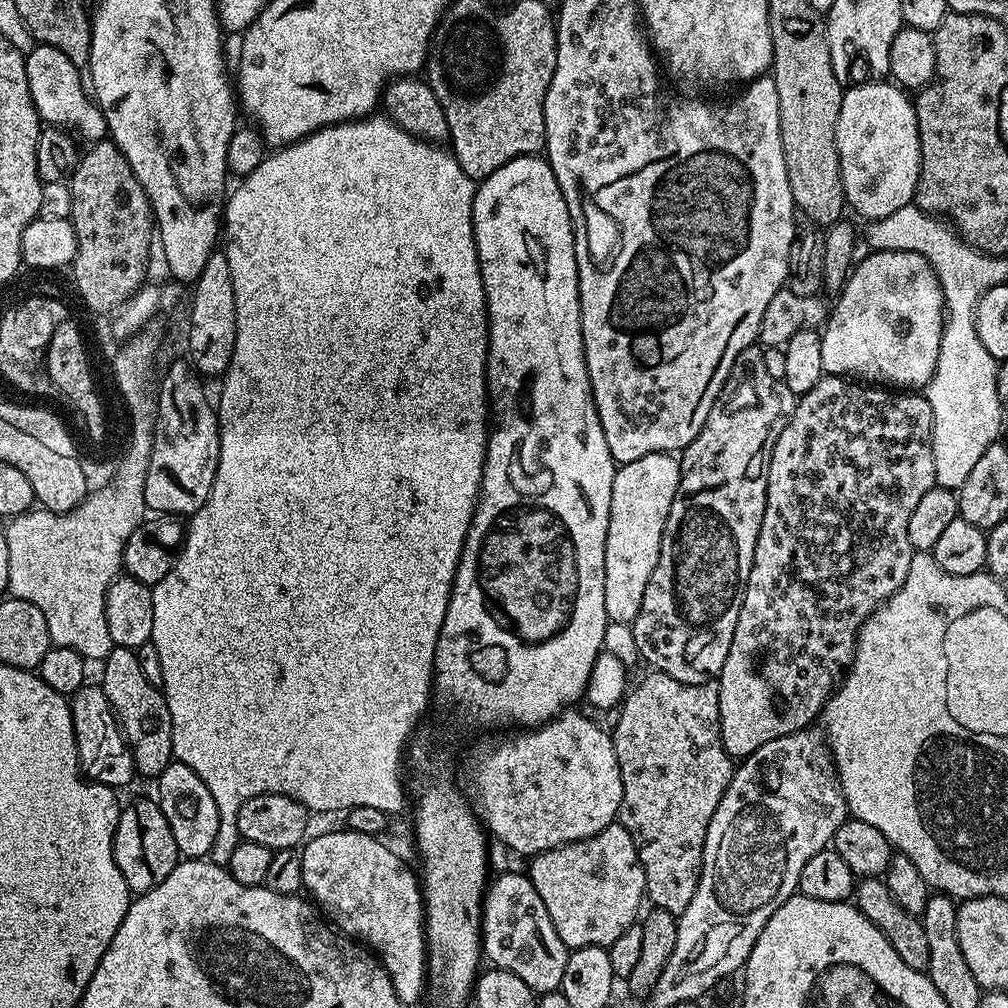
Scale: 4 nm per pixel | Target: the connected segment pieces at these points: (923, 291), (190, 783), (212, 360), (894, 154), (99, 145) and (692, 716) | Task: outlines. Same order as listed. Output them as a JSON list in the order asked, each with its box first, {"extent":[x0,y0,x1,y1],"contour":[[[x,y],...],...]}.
[{"extent":[822,250,944,390],"contour":[[[872,250],[864,261],[857,263],[848,273],[848,280],[835,297],[836,305],[831,305],[826,323],[822,328],[822,366],[830,376],[855,378],[860,382],[871,382],[873,385],[891,386],[896,390],[924,390],[932,380],[934,370],[938,366],[938,350],[942,346],[944,334],[944,295],[940,289],[940,280],[934,274],[930,262],[917,252],[895,252],[894,250]]]},{"extent":[155,762,220,857],"contour":[[[173,762],[160,772],[155,784],[155,795],[158,797],[162,814],[166,814],[166,822],[170,822],[170,834],[174,834],[174,842],[181,857],[207,857],[214,846],[214,838],[218,838],[220,815],[210,790],[206,790],[206,782],[202,782],[202,778],[198,778],[198,774],[190,770],[190,766]]]},{"extent":[187,250,236,377],"contour":[[[222,250],[214,251],[206,262],[202,274],[191,285],[192,305],[188,308],[187,359],[201,377],[223,377],[234,358],[236,337],[236,307],[234,282],[230,278],[230,262]]]},{"extent":[836,82,920,221],"contour":[[[860,82],[849,87],[842,98],[842,110],[838,110],[836,145],[847,207],[865,216],[865,221],[886,218],[886,214],[894,214],[894,210],[915,201],[920,181],[920,139],[916,106],[905,89],[892,82]]]},{"extent":[70,138,154,313],"contour":[[[110,138],[97,140],[89,152],[80,157],[80,165],[72,172],[70,187],[72,191],[71,221],[76,235],[76,256],[70,265],[76,292],[84,299],[84,304],[92,312],[115,313],[121,304],[127,302],[132,294],[145,283],[148,272],[148,255],[154,252],[154,217],[152,204],[142,182],[130,170],[130,162]]]},{"extent":[611,671,734,914],"contour":[[[653,671],[636,689],[634,687],[624,696],[619,705],[620,717],[616,720],[616,732],[611,733],[616,747],[618,766],[622,774],[622,802],[618,822],[634,838],[634,846],[638,850],[638,858],[644,867],[644,891],[652,908],[661,908],[673,914],[679,914],[690,906],[690,898],[694,898],[694,890],[700,881],[700,868],[704,864],[704,843],[706,830],[710,826],[710,818],[714,818],[714,810],[718,810],[718,802],[722,802],[722,794],[726,794],[728,783],[732,780],[734,771],[733,757],[729,756],[720,737],[720,703],[718,702],[718,687],[715,683],[683,684],[670,678],[665,672]]]}]

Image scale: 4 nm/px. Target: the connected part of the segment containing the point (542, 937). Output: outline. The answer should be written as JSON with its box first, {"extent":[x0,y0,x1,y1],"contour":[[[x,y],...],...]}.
{"extent":[482,871,569,994],"contour":[[[523,871],[504,872],[487,887],[482,905],[482,952],[491,967],[518,974],[537,994],[554,992],[566,974],[569,951],[554,930],[546,902],[538,898],[538,890]]]}

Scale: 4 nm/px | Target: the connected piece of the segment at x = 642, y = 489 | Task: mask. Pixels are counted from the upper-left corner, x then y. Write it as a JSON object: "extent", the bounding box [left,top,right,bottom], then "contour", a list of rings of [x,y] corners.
{"extent":[604,452,680,624],"contour":[[[666,452],[646,454],[634,462],[617,467],[610,494],[610,522],[606,530],[604,555],[604,601],[613,624],[631,624],[642,606],[646,582],[658,562],[662,534],[670,506],[677,496],[680,462]]]}

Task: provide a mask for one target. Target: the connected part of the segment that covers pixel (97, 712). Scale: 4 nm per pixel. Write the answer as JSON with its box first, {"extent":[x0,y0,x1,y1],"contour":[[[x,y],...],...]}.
{"extent":[70,683,138,790],"contour":[[[84,683],[78,691],[71,693],[70,707],[81,773],[94,784],[105,784],[108,788],[123,790],[132,779],[137,779],[138,773],[132,749],[103,687]]]}

